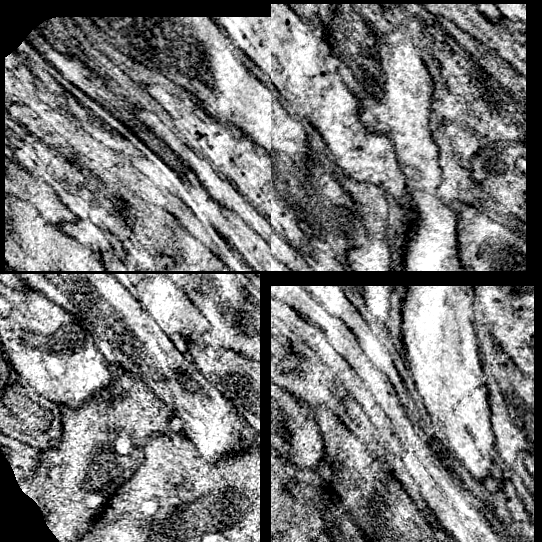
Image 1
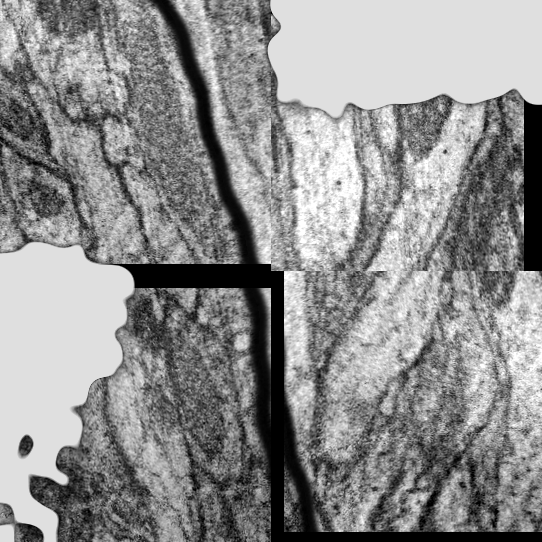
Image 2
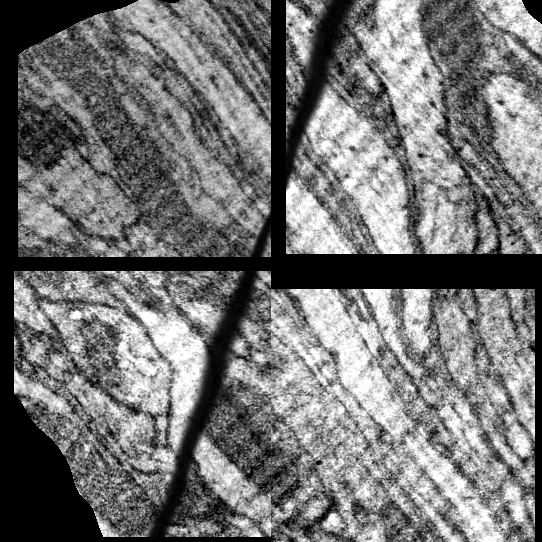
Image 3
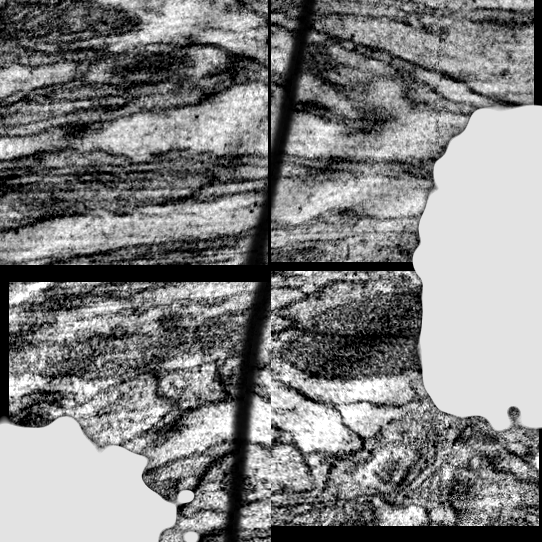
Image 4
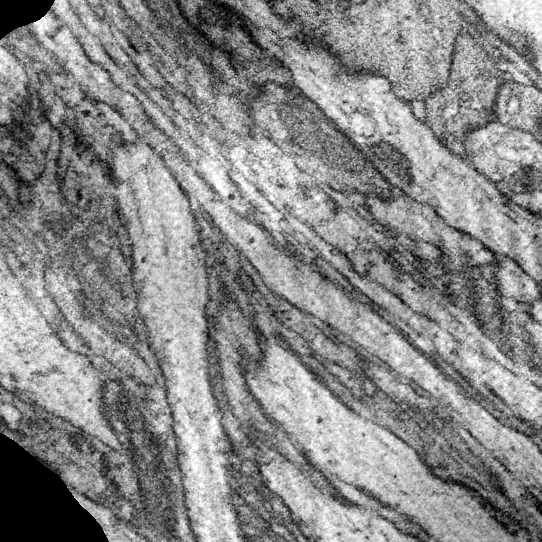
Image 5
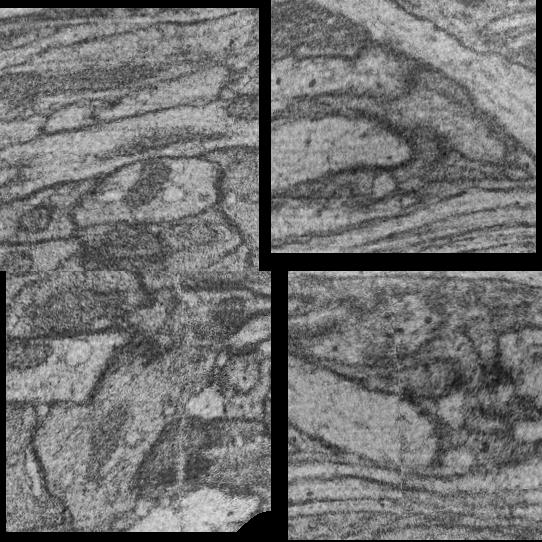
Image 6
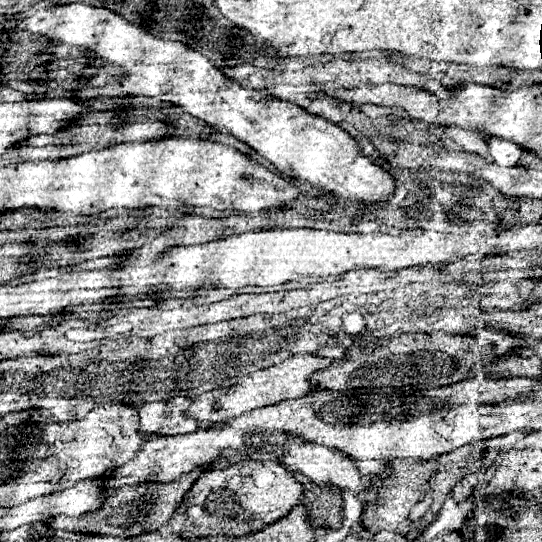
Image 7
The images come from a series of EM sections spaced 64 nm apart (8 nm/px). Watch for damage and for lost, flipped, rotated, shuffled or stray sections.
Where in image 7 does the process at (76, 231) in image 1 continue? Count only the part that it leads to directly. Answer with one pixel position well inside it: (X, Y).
(168, 419)

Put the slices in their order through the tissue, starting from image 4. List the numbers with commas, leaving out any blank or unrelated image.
4, 3, 7, 2, 5, 6, 1

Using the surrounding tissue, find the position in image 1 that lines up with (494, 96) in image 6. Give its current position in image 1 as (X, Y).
(416, 236)

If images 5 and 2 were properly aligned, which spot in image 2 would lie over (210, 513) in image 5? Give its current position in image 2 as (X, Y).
(456, 150)

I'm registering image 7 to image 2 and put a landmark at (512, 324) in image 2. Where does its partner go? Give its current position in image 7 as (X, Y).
(304, 37)

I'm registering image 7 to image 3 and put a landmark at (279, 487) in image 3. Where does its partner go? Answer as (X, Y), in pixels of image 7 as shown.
(453, 370)

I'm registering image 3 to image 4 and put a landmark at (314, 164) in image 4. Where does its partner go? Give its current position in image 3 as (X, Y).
(366, 318)

